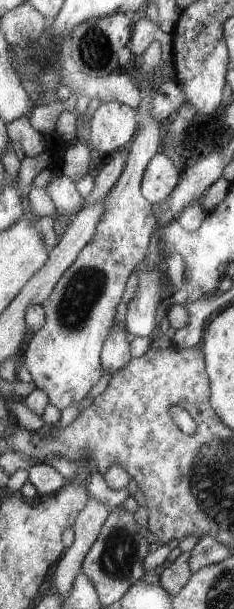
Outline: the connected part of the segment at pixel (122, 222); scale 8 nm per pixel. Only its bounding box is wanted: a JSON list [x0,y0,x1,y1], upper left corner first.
[24,90,164,411]

